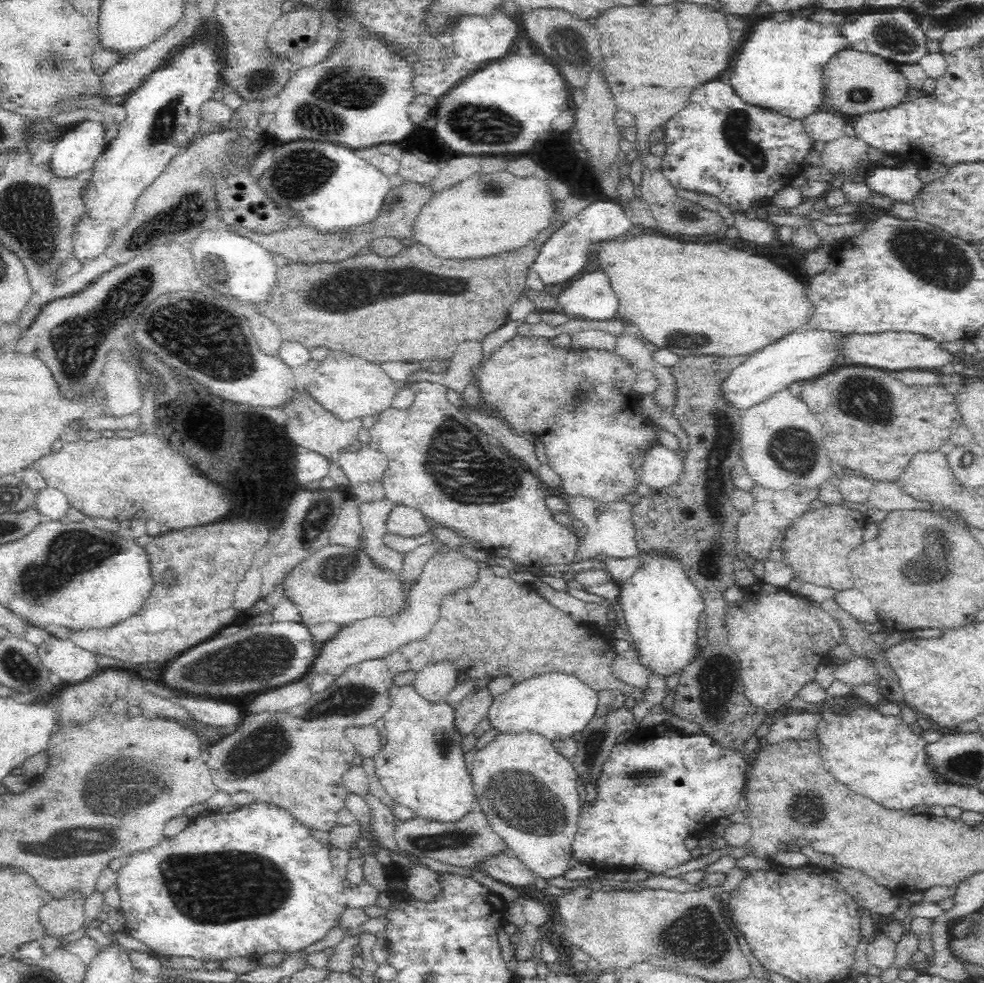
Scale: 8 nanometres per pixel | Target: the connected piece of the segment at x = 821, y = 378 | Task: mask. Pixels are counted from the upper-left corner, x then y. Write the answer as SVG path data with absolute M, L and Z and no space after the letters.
M839 364L828 373L819 374L808 382L802 382L800 398L806 401L812 413L822 424L822 444L832 461L842 464L847 471L863 473L870 480L896 480L908 458L920 450L938 450L949 440L948 436L961 426L961 415L952 404L952 394L939 383L932 386L906 388L900 380L888 372L870 366Z

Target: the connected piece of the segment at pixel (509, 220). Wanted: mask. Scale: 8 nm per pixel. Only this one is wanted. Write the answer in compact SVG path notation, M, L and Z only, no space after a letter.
M507 169L494 173L474 173L466 176L450 186L436 189L430 200L426 200L414 222L412 222L412 235L414 240L424 244L432 254L440 258L474 258L476 256L488 256L500 250L514 250L524 246L528 240L532 240L536 234L546 228L552 220L552 210L555 208L555 198L550 195L553 191L552 181L542 181L534 176L516 176Z

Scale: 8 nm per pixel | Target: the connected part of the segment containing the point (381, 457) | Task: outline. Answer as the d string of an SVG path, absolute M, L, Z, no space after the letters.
M362 444L358 450L346 450L340 454L340 466L354 482L366 482L380 478L386 468L387 456L377 446Z

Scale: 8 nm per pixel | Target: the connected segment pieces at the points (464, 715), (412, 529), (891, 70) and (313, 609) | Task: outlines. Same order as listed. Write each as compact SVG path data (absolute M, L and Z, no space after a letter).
M488 685L482 690L473 689L455 706L457 712L457 725L466 736L467 733L474 732L476 722L489 712L491 704L494 702L492 692Z
M398 504L390 512L387 520L389 532L403 534L404 536L414 536L420 532L426 532L429 526L426 523L426 513L422 513L416 507Z
M841 50L829 60L823 71L823 102L843 116L862 115L898 106L906 100L910 87L898 63L871 52Z
M326 544L310 552L300 560L286 576L285 593L301 610L301 621L308 626L334 621L348 626L352 620L360 620L376 614L392 614L405 604L408 591L418 578L403 576L403 569L394 570L375 560L363 546Z

